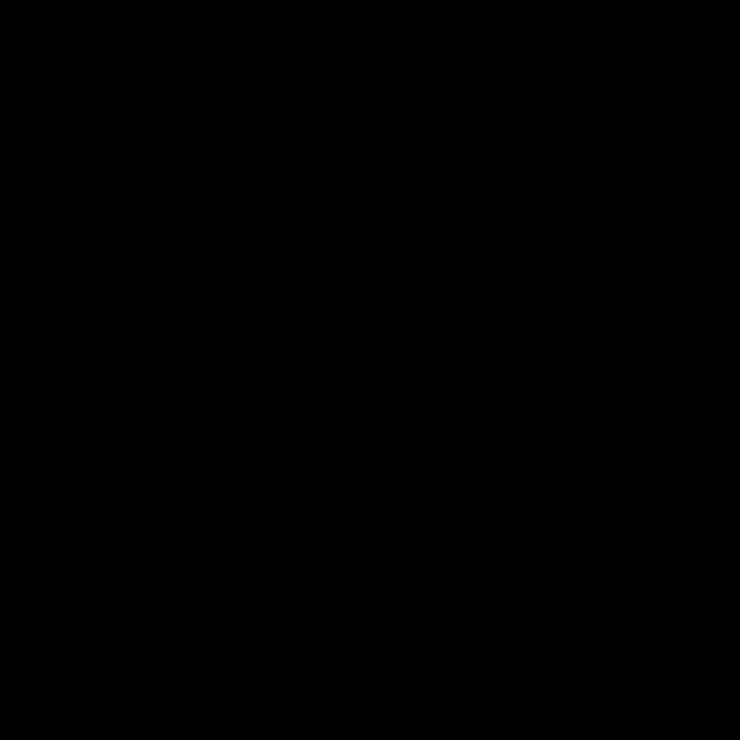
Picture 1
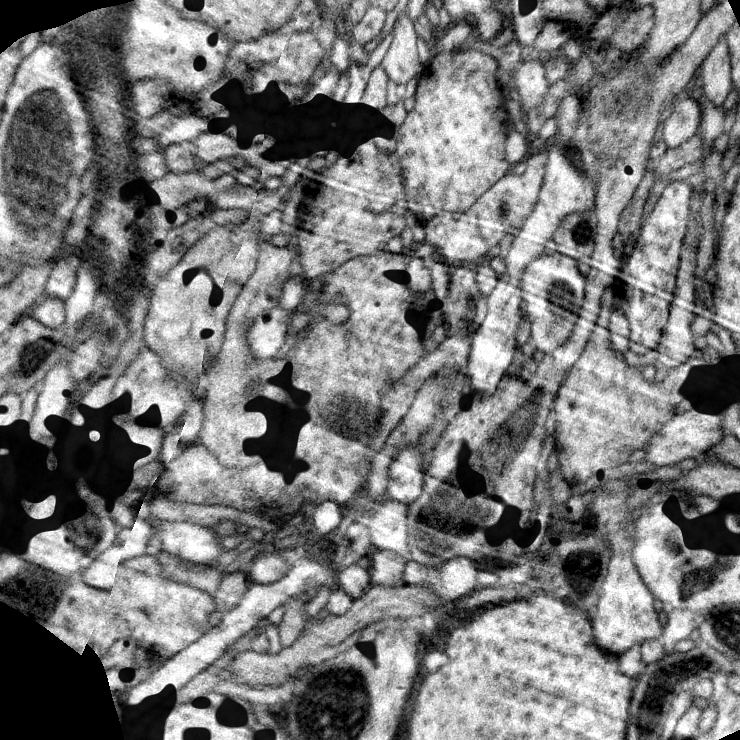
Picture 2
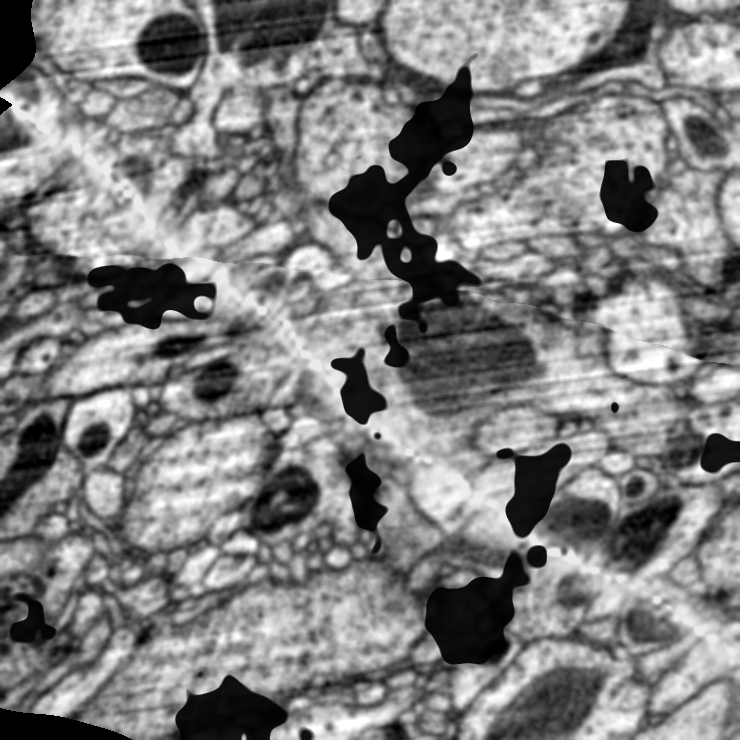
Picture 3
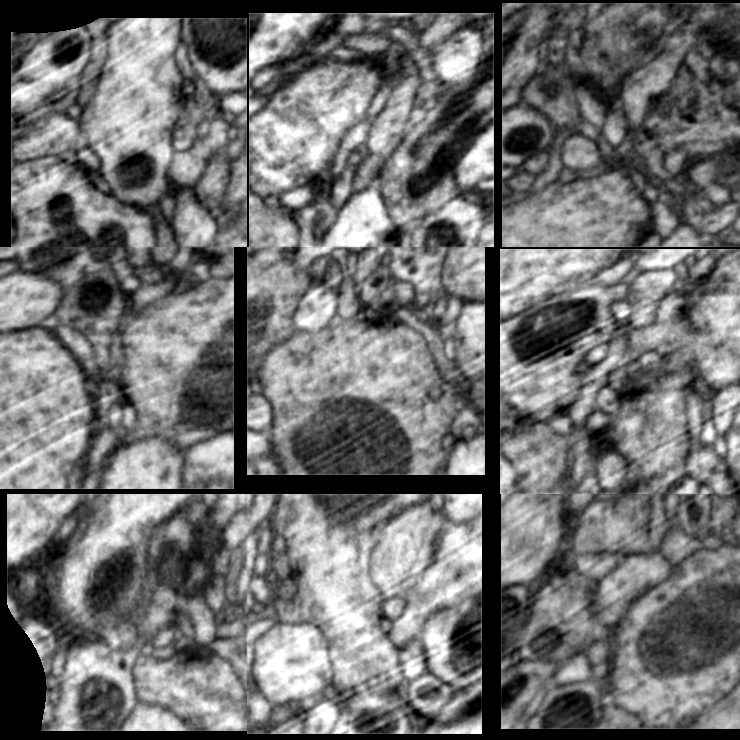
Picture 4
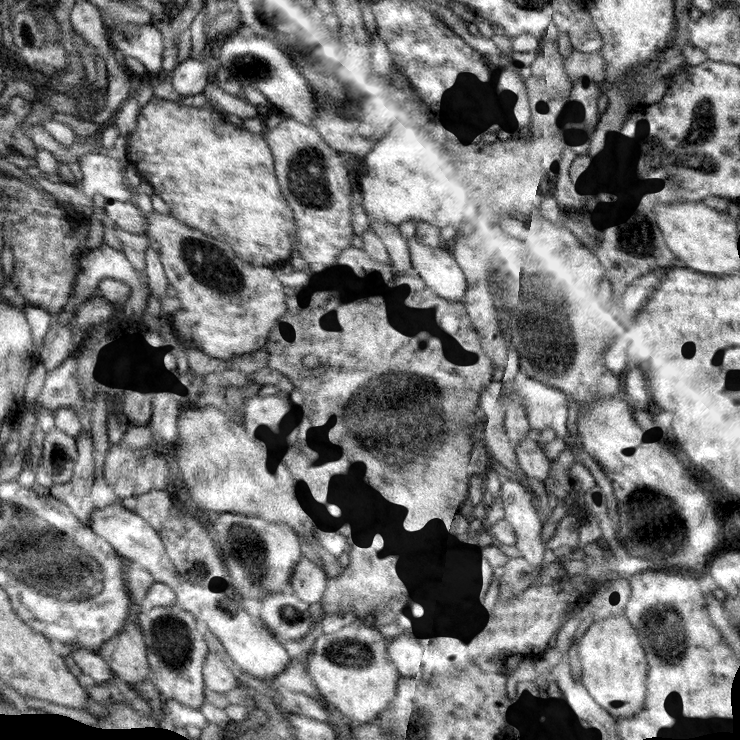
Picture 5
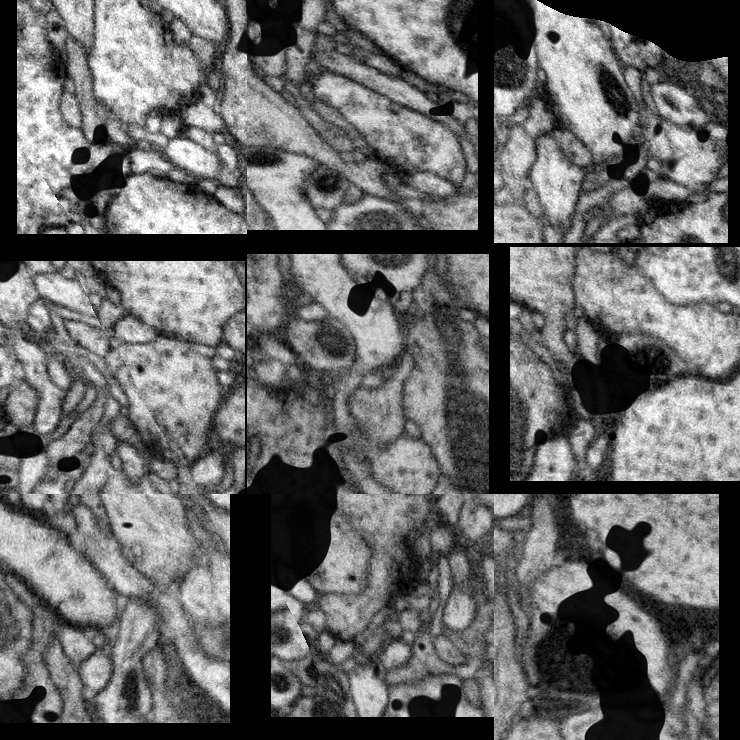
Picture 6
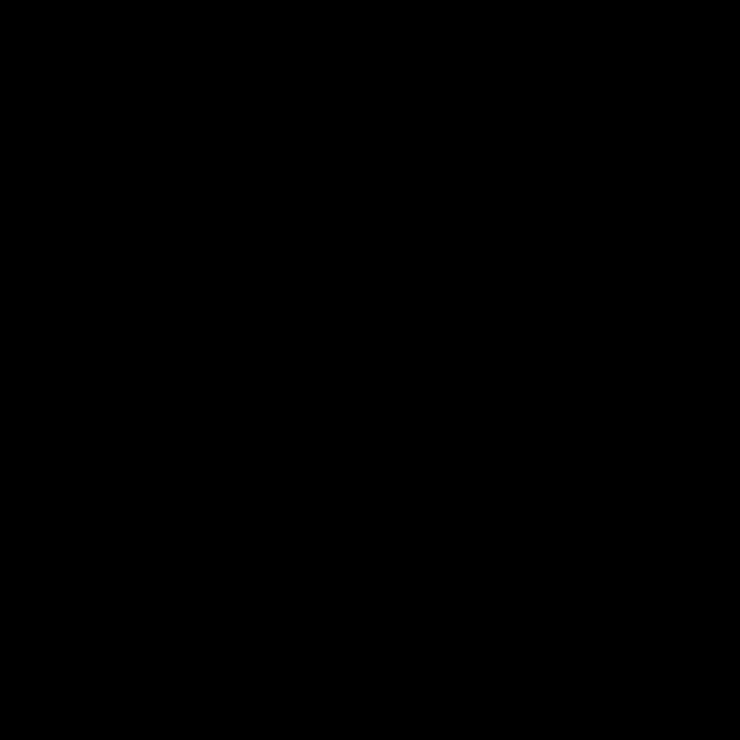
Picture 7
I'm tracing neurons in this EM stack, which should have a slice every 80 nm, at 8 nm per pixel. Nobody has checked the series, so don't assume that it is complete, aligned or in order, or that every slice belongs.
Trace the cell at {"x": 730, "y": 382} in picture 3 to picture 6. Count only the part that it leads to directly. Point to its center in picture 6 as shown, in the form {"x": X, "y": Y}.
{"x": 369, "y": 693}

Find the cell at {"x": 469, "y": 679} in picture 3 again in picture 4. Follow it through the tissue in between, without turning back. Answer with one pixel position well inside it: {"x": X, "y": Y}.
{"x": 616, "y": 592}

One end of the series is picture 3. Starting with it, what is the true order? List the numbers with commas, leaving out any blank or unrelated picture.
3, 4, 5, 2, 6

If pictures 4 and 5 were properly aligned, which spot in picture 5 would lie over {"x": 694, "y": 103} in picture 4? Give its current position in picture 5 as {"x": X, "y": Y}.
{"x": 75, "y": 32}

